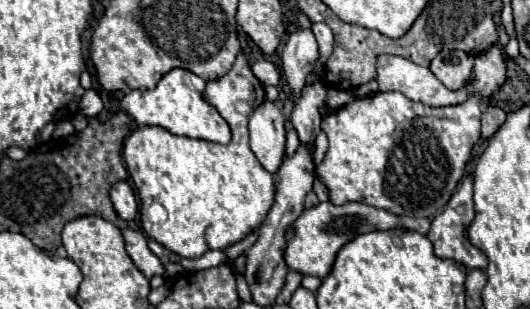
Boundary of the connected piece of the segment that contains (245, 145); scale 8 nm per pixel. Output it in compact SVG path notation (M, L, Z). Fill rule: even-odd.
M243 50L237 54L233 68L225 76L217 80L207 80L203 98L213 105L229 124L231 128L229 144L213 144L207 140L177 138L177 134L171 134L165 128L141 126L127 138L125 148L123 148L127 170L133 178L133 184L137 186L141 205L141 224L143 224L145 234L183 258L199 258L207 250L225 250L231 244L243 240L249 232L253 232L265 220L273 204L273 192L275 192L273 176L259 164L259 160L249 148L249 132L247 132L249 116L237 110L239 102L247 102L255 106L265 100L265 88L251 72L249 58Z

